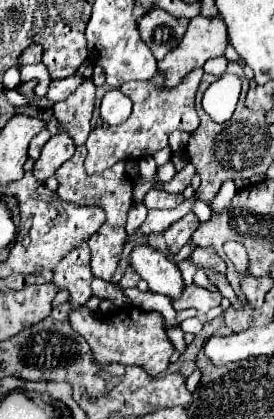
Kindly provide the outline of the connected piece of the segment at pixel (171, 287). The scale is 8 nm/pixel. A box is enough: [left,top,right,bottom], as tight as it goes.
[129,244,183,298]

